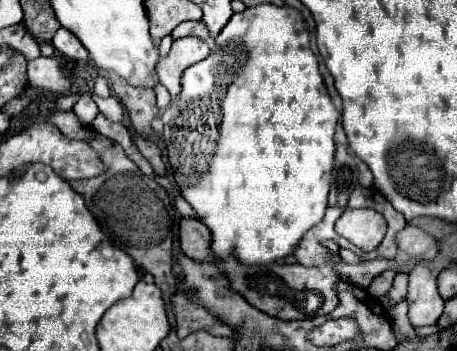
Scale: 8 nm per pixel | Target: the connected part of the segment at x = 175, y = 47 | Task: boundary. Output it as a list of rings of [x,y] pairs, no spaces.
[[[180,38],[174,40],[170,54],[158,62],[158,76],[160,82],[168,88],[172,102],[178,100],[180,86],[182,86],[182,74],[188,66],[200,62],[210,54],[210,46],[200,38]]]

